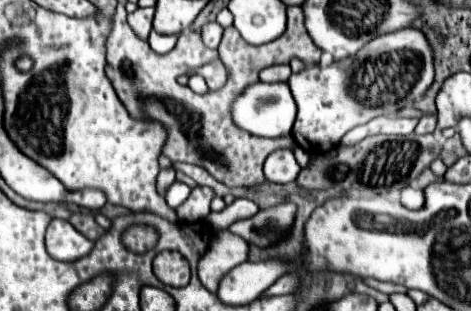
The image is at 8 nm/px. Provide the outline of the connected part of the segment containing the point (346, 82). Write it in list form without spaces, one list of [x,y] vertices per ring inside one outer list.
[[[406,27],[372,39],[352,61],[334,61],[328,67],[314,65],[288,79],[298,115],[292,129],[296,143],[308,153],[326,153],[354,127],[374,117],[396,115],[398,109],[420,99],[434,81],[434,57],[426,35]]]

